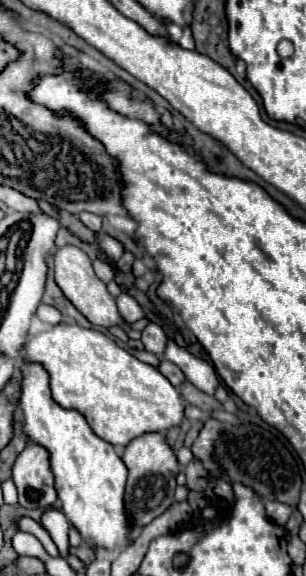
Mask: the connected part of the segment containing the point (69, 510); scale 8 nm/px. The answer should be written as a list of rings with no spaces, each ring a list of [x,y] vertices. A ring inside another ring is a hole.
[[[24,363],[22,371],[22,397],[20,407],[24,409],[24,433],[30,441],[44,445],[50,451],[52,473],[56,479],[58,499],[68,521],[78,529],[82,539],[86,539],[96,551],[124,549],[132,539],[130,515],[124,507],[124,485],[126,485],[126,465],[116,455],[114,447],[100,439],[82,413],[62,409],[54,403],[48,385],[48,373],[42,365]]]

